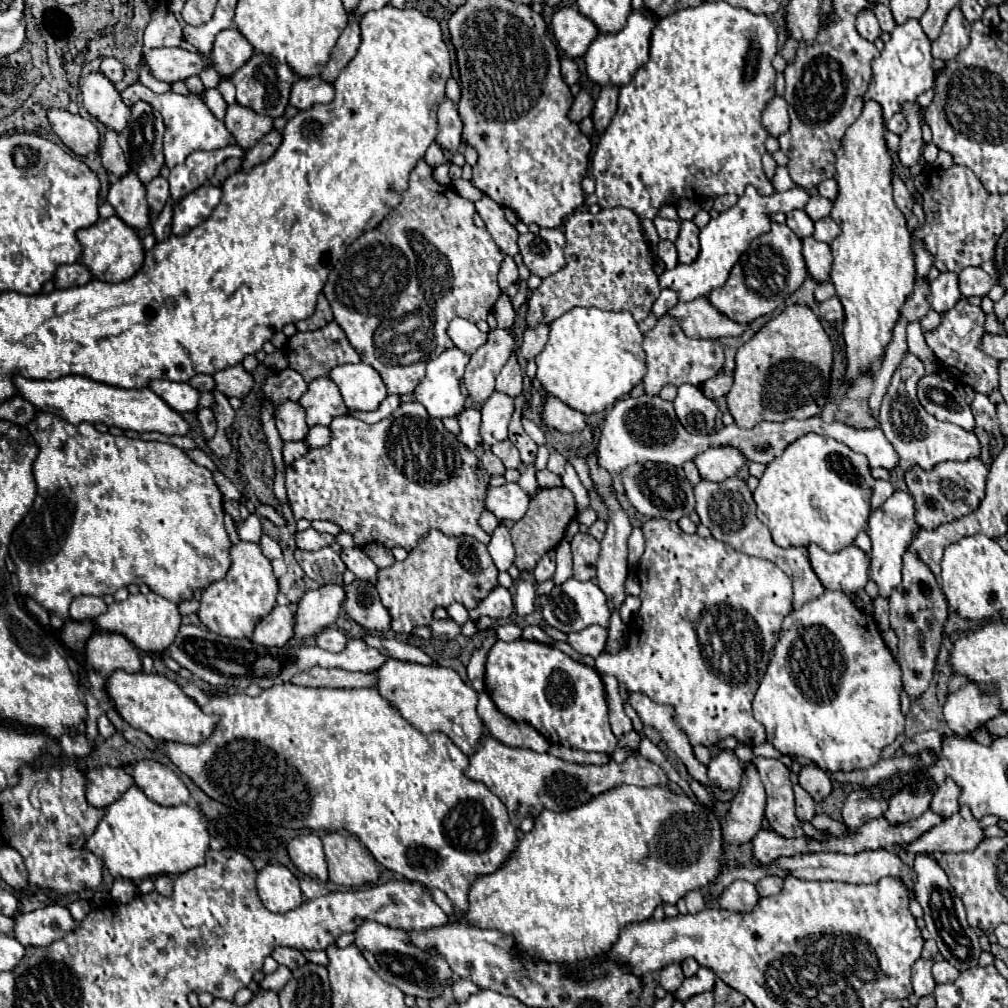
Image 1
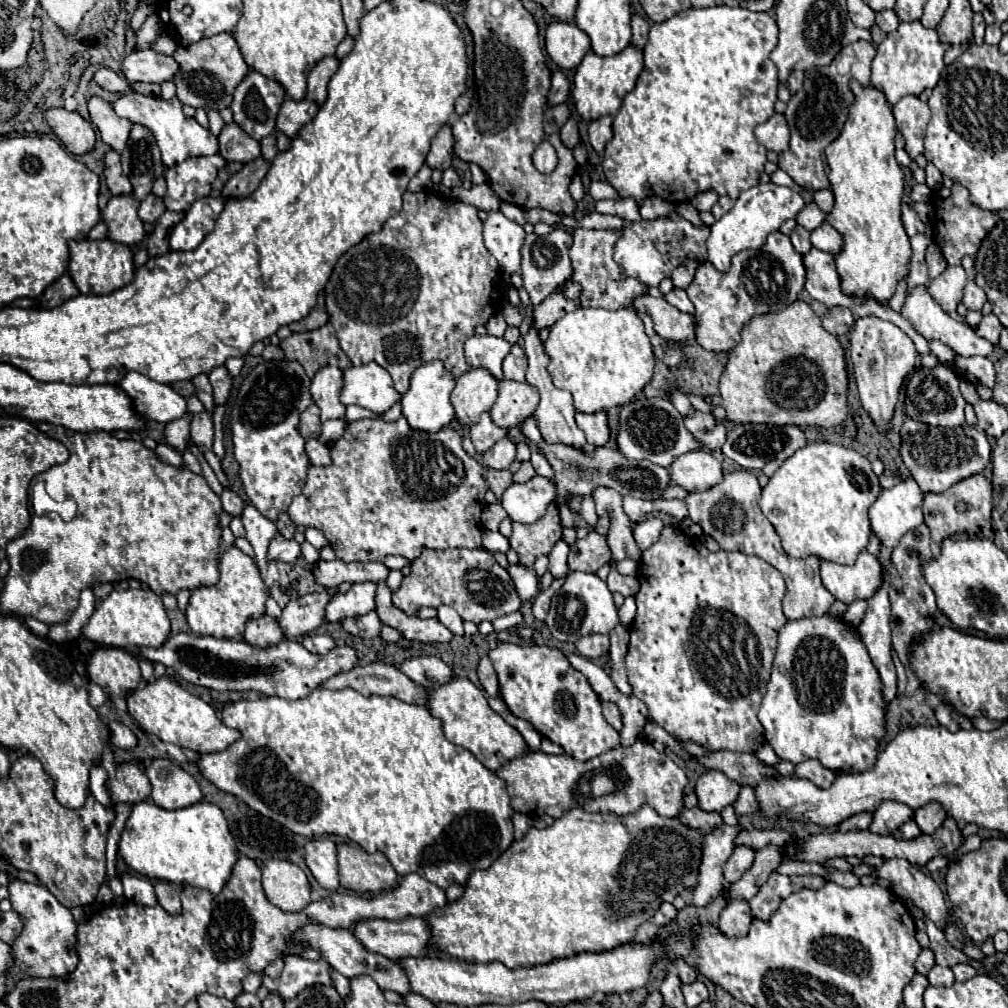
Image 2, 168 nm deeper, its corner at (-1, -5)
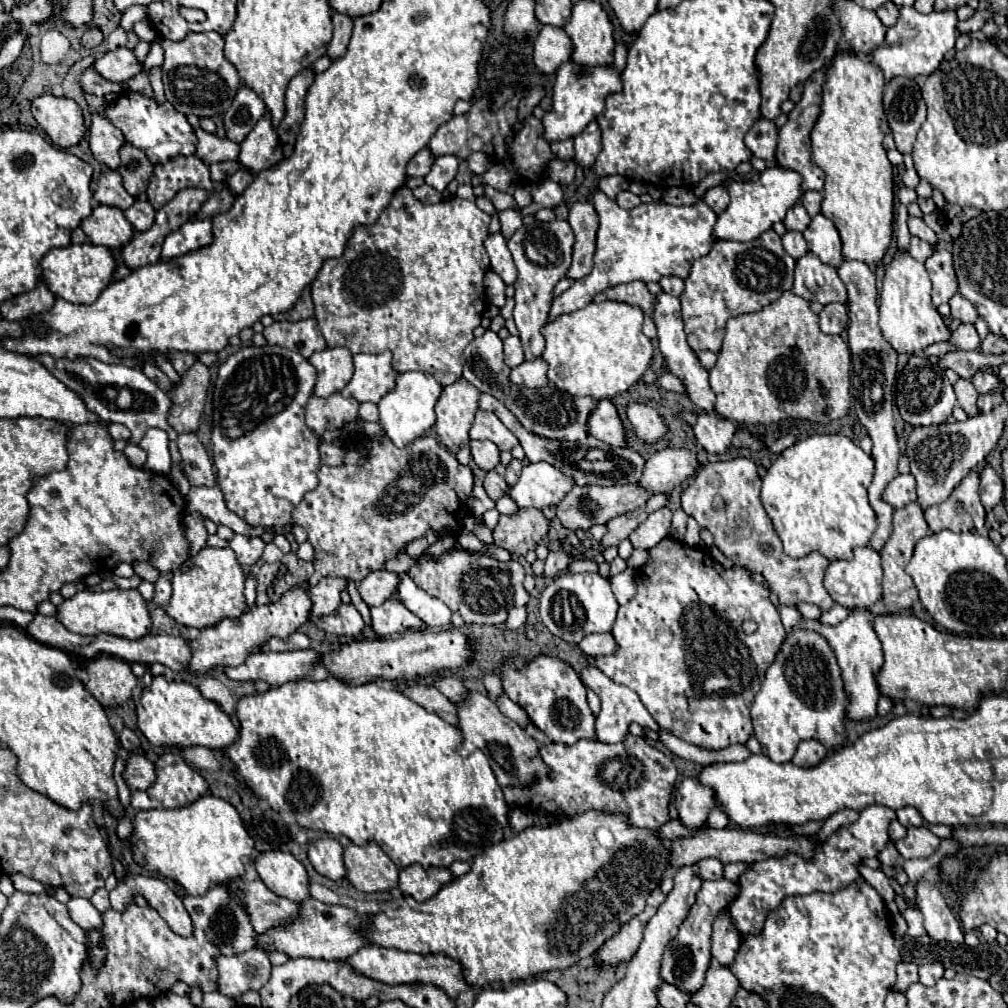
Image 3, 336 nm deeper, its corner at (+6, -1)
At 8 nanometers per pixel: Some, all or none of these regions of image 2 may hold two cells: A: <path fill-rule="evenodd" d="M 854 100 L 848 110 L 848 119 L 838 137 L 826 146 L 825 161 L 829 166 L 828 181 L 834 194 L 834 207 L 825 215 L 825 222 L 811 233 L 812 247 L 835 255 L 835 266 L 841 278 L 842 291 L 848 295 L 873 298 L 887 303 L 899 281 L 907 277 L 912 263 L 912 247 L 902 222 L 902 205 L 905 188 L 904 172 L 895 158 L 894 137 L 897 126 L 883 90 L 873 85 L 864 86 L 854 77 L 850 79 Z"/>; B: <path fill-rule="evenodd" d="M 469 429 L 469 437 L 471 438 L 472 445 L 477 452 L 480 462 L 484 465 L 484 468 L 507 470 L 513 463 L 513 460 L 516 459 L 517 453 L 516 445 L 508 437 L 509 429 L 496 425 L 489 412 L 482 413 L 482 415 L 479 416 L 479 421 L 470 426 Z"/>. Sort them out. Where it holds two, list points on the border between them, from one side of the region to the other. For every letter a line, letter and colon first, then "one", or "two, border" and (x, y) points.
A: two, border (825, 221), (841, 235), (842, 246), (836, 255)
B: two, border (507, 437), (502, 437), (496, 441), (479, 457)

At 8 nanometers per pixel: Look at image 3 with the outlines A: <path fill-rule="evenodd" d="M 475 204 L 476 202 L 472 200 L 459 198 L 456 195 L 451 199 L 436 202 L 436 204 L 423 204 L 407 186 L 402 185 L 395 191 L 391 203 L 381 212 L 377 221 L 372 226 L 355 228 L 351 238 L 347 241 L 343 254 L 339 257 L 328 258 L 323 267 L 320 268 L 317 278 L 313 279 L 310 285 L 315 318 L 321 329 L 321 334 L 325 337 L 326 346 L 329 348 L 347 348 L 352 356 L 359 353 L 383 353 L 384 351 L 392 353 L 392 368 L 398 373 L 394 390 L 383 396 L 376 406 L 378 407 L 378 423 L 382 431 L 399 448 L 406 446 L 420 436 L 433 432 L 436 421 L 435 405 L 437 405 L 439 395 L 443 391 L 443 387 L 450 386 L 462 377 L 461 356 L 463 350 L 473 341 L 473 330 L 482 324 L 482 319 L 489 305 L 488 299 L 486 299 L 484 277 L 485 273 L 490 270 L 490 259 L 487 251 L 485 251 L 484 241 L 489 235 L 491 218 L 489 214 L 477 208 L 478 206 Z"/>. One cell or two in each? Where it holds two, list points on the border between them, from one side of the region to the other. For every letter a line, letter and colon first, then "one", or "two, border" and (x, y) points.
A: two, border (398, 373), (410, 369), (420, 369), (428, 372), (442, 387)

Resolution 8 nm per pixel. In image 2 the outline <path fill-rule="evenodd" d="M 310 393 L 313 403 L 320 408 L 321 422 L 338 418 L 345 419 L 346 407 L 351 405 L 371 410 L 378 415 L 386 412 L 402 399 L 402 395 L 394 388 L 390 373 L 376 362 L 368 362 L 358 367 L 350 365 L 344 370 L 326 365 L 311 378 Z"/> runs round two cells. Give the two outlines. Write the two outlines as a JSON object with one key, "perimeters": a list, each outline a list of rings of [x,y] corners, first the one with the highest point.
{"perimeters":[[[[376,362],[349,366],[343,370],[343,387],[340,402],[345,407],[355,405],[374,414],[386,410],[401,401],[402,395],[394,388],[390,373]]],[[[324,366],[311,378],[310,393],[313,403],[320,408],[321,422],[345,419],[346,407],[340,402],[343,387],[343,370],[335,366]]]]}

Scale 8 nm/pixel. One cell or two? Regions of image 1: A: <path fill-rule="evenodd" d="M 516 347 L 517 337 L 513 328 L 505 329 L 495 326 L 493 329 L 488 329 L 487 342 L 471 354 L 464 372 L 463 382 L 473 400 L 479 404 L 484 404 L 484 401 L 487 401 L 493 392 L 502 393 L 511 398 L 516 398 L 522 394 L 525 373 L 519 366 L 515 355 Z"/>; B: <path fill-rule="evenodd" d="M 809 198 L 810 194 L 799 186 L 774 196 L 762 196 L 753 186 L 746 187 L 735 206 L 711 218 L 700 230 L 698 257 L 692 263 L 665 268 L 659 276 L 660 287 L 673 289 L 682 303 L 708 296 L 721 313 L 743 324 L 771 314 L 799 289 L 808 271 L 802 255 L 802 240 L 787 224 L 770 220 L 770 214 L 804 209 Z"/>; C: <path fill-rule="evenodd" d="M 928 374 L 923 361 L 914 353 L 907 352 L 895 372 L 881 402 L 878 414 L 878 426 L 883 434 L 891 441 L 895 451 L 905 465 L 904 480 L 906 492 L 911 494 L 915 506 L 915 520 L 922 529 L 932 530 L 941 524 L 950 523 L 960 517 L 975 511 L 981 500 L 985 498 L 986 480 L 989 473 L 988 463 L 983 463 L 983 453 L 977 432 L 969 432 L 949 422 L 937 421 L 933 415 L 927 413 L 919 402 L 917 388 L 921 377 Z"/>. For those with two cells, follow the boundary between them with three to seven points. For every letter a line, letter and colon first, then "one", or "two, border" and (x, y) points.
A: two, border (514, 354), (495, 375), (495, 391)
B: two, border (770, 220), (766, 231), (756, 236), (740, 254), (726, 281), (707, 295)
C: two, border (982, 457), (945, 460), (928, 469), (918, 464), (905, 467)

